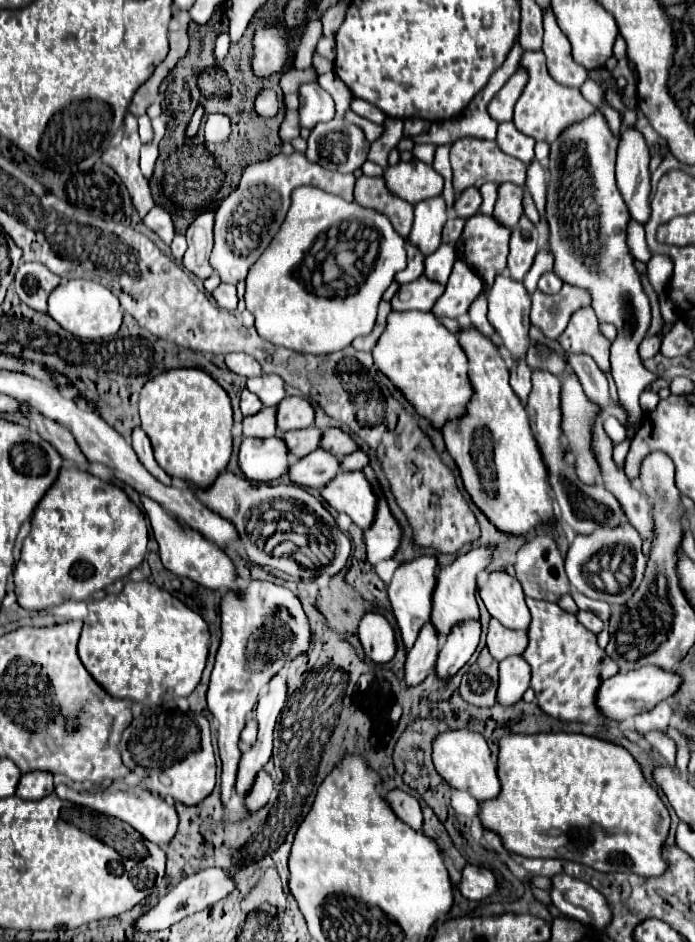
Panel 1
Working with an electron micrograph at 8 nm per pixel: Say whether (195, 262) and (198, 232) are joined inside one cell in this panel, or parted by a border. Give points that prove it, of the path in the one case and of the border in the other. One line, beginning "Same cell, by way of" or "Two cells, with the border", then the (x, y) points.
Same cell, by way of (202, 249)

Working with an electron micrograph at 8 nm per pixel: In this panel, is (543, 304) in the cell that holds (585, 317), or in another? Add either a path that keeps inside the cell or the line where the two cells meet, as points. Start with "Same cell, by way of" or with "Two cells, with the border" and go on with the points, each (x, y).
Two cells, with the border (557, 344), (559, 335), (563, 334), (563, 331), (565, 331), (569, 324), (570, 316), (575, 311), (581, 309), (581, 307), (590, 306)

